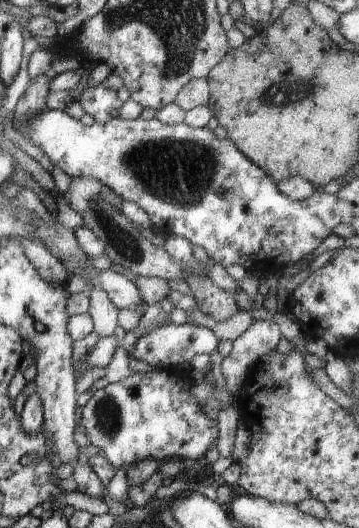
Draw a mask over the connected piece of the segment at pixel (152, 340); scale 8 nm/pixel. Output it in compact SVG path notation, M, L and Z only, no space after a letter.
M172 322L160 325L151 333L137 339L134 348L129 351L131 359L136 358L140 362L148 362L154 368L170 370L180 368L182 363L190 363L196 354L212 354L216 351L220 341L218 337L207 327L186 322L176 325Z

